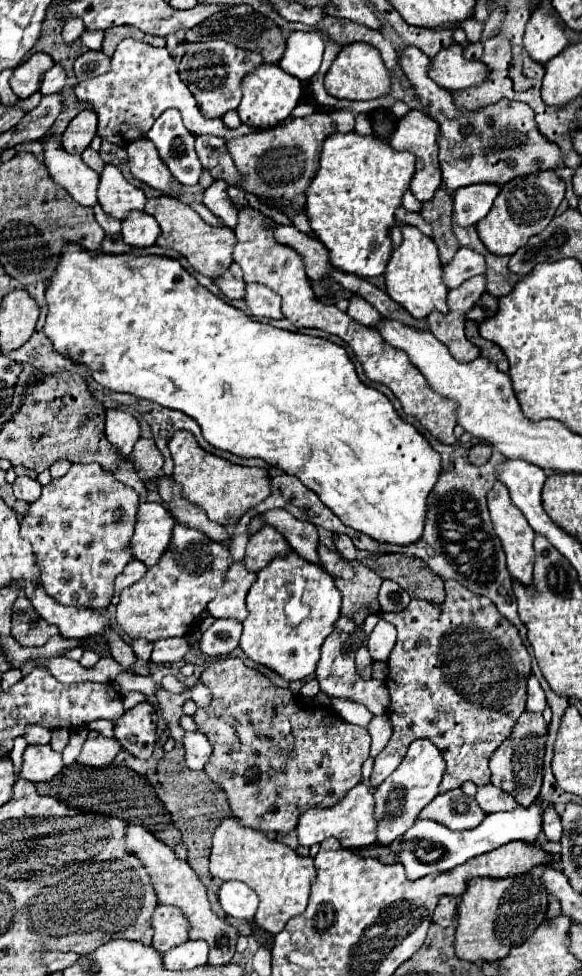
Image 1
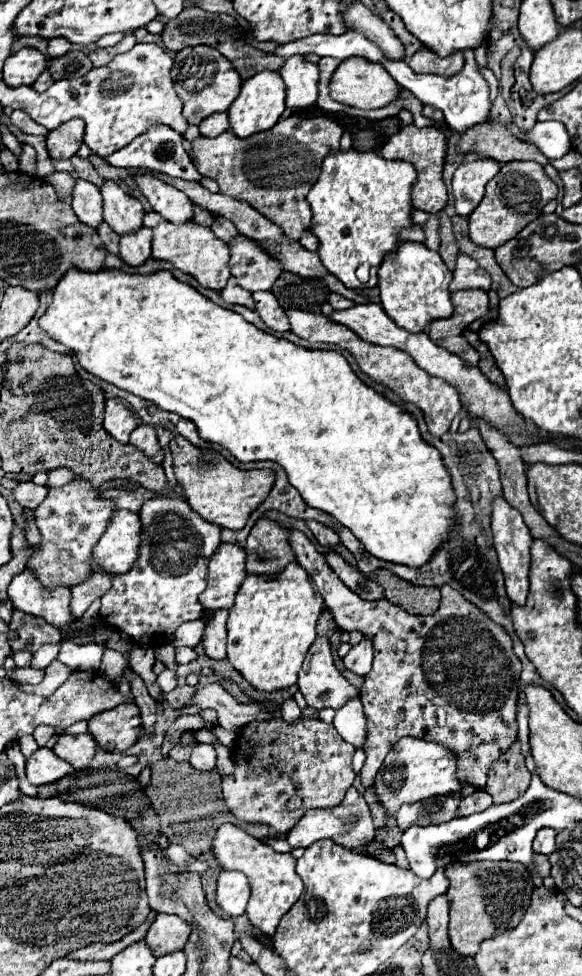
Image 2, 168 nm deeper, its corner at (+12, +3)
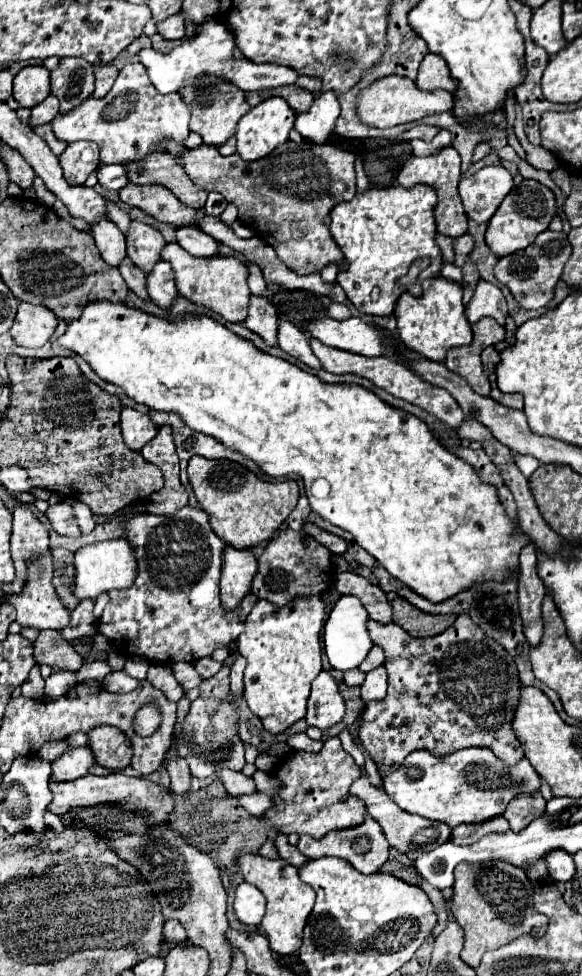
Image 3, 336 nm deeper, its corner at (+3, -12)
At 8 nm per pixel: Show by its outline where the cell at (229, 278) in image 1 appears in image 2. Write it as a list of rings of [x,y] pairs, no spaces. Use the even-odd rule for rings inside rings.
[[[230,277],[226,289],[222,289],[220,295],[222,295],[222,299],[224,299],[226,303],[244,305],[244,307],[248,307],[248,309],[254,309],[254,305],[252,305],[252,293],[248,293],[246,289],[242,289],[234,277]]]

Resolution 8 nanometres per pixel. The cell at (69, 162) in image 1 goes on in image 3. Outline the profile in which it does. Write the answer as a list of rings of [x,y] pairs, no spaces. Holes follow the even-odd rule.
[[[101,216],[99,222],[93,222],[91,234],[99,248],[99,254],[107,260],[109,266],[117,266],[127,256],[125,254],[125,236],[117,228],[117,224],[111,222],[109,218]]]

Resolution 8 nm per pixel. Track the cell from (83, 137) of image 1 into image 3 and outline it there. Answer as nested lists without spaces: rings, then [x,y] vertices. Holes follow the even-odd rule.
[[[71,142],[65,152],[59,156],[61,168],[65,172],[65,180],[71,186],[85,184],[87,176],[99,166],[99,152],[93,142]]]

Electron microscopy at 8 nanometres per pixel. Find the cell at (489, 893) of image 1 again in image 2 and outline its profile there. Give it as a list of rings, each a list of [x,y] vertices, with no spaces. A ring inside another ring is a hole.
[[[456,861],[446,867],[446,877],[450,881],[446,891],[450,901],[450,941],[460,955],[474,955],[484,939],[514,929],[522,921],[534,891],[530,871],[512,861]]]

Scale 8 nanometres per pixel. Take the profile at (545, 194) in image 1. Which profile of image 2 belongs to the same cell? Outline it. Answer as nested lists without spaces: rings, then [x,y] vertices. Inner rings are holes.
[[[534,161],[504,163],[500,173],[486,185],[486,195],[470,215],[470,239],[480,247],[496,249],[516,237],[530,221],[538,219],[544,205],[558,193],[554,181]]]

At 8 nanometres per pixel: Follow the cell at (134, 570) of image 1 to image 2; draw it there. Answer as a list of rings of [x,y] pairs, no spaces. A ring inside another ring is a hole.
[[[92,573],[86,581],[78,583],[72,587],[72,603],[70,603],[70,609],[72,609],[72,615],[78,619],[82,617],[82,613],[90,607],[90,603],[98,597],[102,597],[106,593],[106,589],[110,589],[110,581],[112,581],[112,575],[102,575],[102,573]]]

